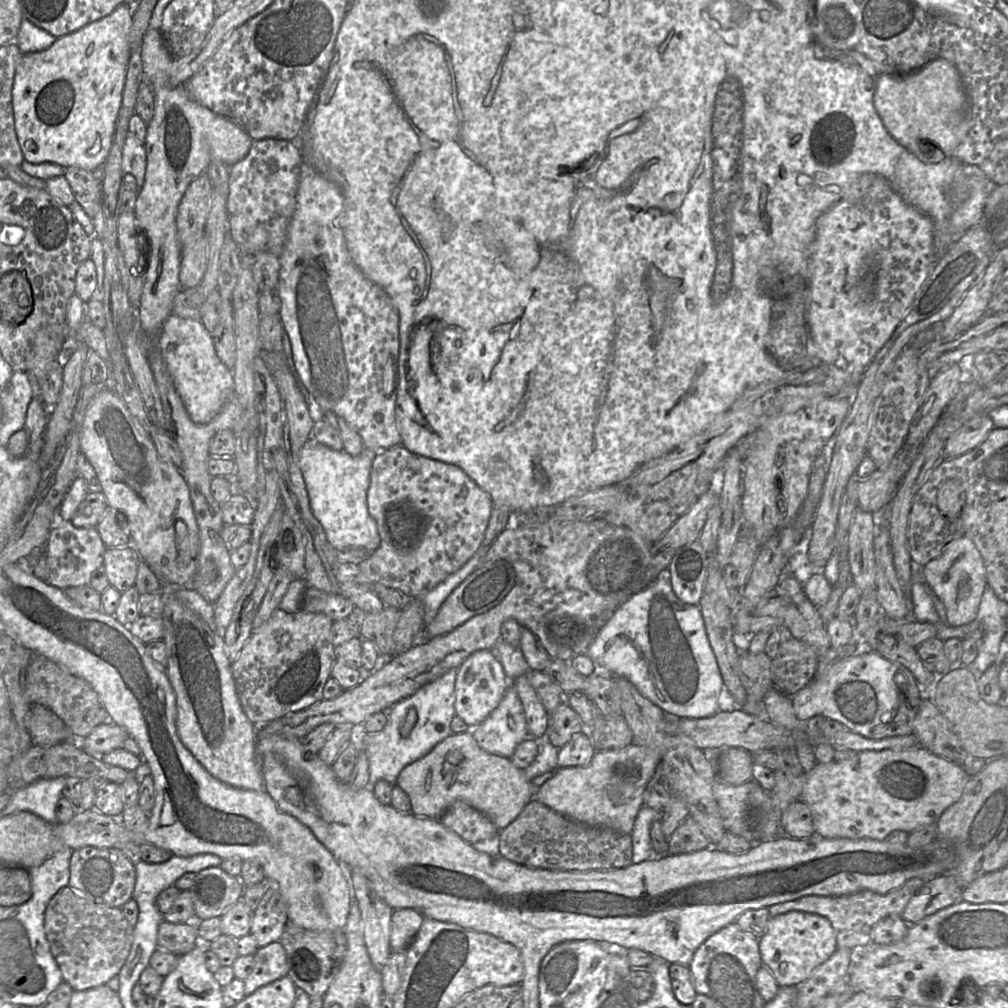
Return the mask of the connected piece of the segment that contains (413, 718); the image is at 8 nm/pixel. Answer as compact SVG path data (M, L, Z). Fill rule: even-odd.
M457 668L447 671L413 695L397 702L387 711L388 721L380 732L368 734L358 731L356 735L361 735L361 749L368 757L371 790L372 785L379 780L395 786L398 775L407 765L428 754L439 742L453 734L450 724L456 716L454 704L457 671ZM411 722L414 724L409 733L406 733Z

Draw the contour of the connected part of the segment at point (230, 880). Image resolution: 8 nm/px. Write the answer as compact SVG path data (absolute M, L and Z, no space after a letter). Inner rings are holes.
M208 867L196 875L196 882L190 889L195 910L195 919L199 921L220 917L233 904L241 900L245 890L239 876L231 876L218 867Z

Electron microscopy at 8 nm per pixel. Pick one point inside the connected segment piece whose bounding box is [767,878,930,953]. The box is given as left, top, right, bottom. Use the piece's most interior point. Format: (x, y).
(853, 916)

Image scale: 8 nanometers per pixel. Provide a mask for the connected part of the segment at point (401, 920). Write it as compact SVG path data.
M412 908L394 910L390 925L390 947L392 952L405 951L420 930L425 917Z

